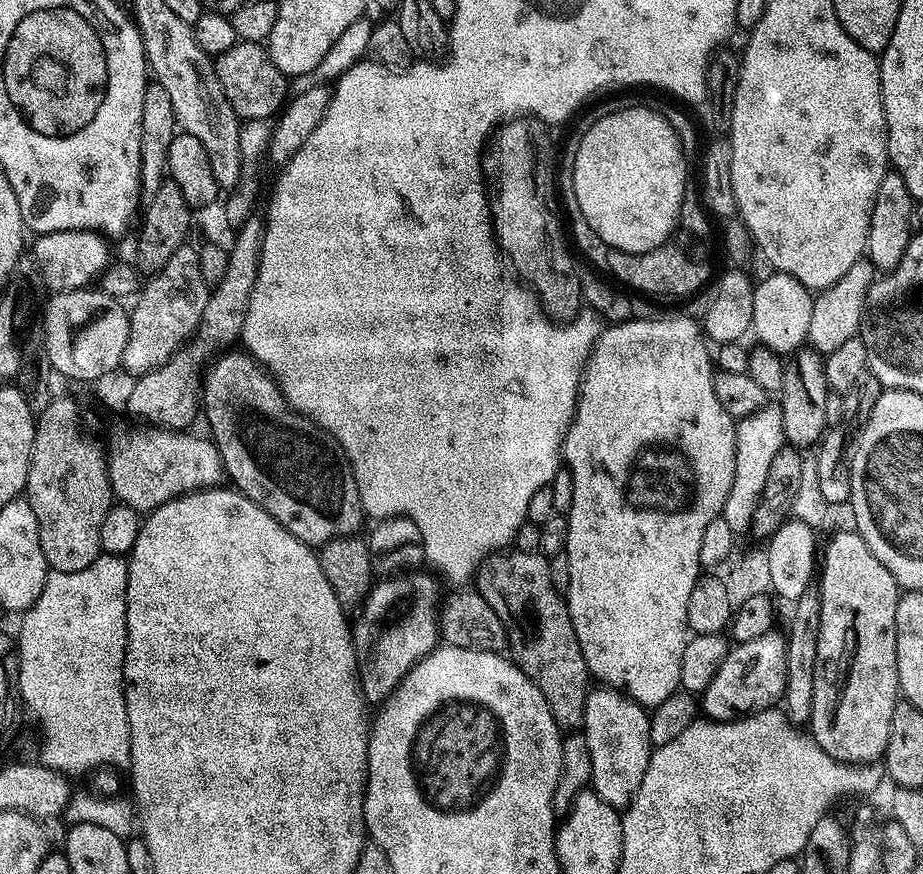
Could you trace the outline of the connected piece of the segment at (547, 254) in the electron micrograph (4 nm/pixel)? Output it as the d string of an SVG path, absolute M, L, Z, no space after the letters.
M517 118L501 127L499 131L491 137L490 143L487 145L486 151L482 157L482 167L484 169L484 179L486 181L486 191L490 201L492 210L492 227L496 230L496 238L500 245L501 253L506 257L507 263L517 272L515 275L534 293L539 305L544 309L545 313L553 321L569 322L575 320L582 311L582 297L580 295L580 273L578 271L578 264L572 261L572 256L568 253L569 241L564 241L564 234L566 238L566 228L563 224L560 225L560 216L556 213L556 204L558 208L558 181L556 182L556 168L552 165L552 144L548 141L545 125L537 122L531 118Z

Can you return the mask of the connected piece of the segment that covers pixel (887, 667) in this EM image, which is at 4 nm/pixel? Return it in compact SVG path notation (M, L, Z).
M855 530L840 532L822 548L822 567L818 572L820 597L820 637L814 670L814 706L810 721L812 739L841 764L857 766L879 761L890 738L890 718L898 703L898 658L894 614L902 589L894 574L874 558L870 546Z

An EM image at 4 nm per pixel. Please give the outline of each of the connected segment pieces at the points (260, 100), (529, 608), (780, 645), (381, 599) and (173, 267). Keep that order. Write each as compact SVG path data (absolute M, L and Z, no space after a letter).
M237 42L230 50L215 57L214 63L218 82L222 82L222 90L241 121L268 122L284 108L290 96L290 80L278 70L278 66L274 66L264 44Z
M501 550L487 556L474 577L475 591L502 618L502 626L508 632L508 648L511 659L542 690L554 722L562 730L576 730L583 725L584 707L590 691L590 673L586 658L582 658L582 646L578 646L578 634L574 634L574 622L568 613L568 601L550 582L550 563L540 552L522 554L515 550Z
M773 630L762 634L762 638L754 638L751 642L742 642L729 647L722 666L718 666L718 674L714 674L714 682L706 686L702 694L702 712L711 721L739 720L740 717L753 712L763 712L781 703L786 690L786 654L784 653L785 637Z
M404 570L377 579L355 613L356 620L354 616L351 625L352 645L356 651L360 691L369 705L383 705L406 678L409 669L438 648L442 636L440 584L431 571L420 571L424 570Z
M186 242L182 246L178 246L178 250L174 250L174 254L170 258L170 262L166 262L166 266L162 269L161 272L155 273L151 277L152 280L143 285L140 288L138 295L135 297L134 302L136 305L131 305L130 315L128 321L130 322L130 338L126 344L126 350L124 351L124 362L122 365L123 371L128 371L132 378L139 378L141 376L146 375L148 372L154 372L156 369L161 368L167 360L172 359L173 356L176 355L177 352L181 351L189 343L188 339L195 337L197 335L200 323L202 322L202 316L204 311L206 310L206 306L208 305L208 294L210 291L210 286L204 279L202 278L202 266L200 265L200 253L198 251L197 245L192 245L192 242Z

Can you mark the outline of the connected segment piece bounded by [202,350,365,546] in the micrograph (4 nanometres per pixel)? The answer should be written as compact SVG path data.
M228 350L220 356L212 365L205 367L202 372L202 416L208 419L208 428L210 439L216 444L216 448L220 451L223 471L226 473L227 479L232 479L231 483L235 485L239 491L245 496L251 498L255 504L260 504L266 510L266 514L270 514L276 521L281 524L287 532L294 534L294 538L298 538L302 543L309 546L323 546L329 544L332 540L337 540L340 536L350 536L359 533L360 520L365 519L364 508L360 505L358 498L358 486L356 479L352 473L350 462L346 458L344 448L333 438L327 430L319 428L318 425L308 416L303 416L301 412L297 412L288 405L288 399L284 397L284 391L281 390L279 384L276 383L271 372L264 365L259 364L247 351L232 352L236 350Z

